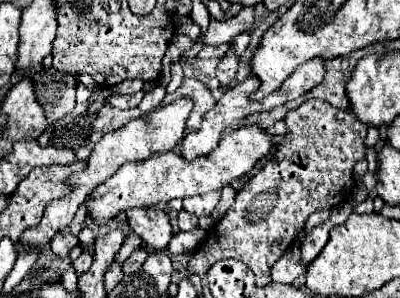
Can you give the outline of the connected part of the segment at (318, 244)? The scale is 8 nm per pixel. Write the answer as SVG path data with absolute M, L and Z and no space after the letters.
M331 222L317 226L313 232L305 236L305 242L301 244L301 262L305 266L309 266L319 256L319 252L323 250L323 246L329 240L329 230L331 230Z

